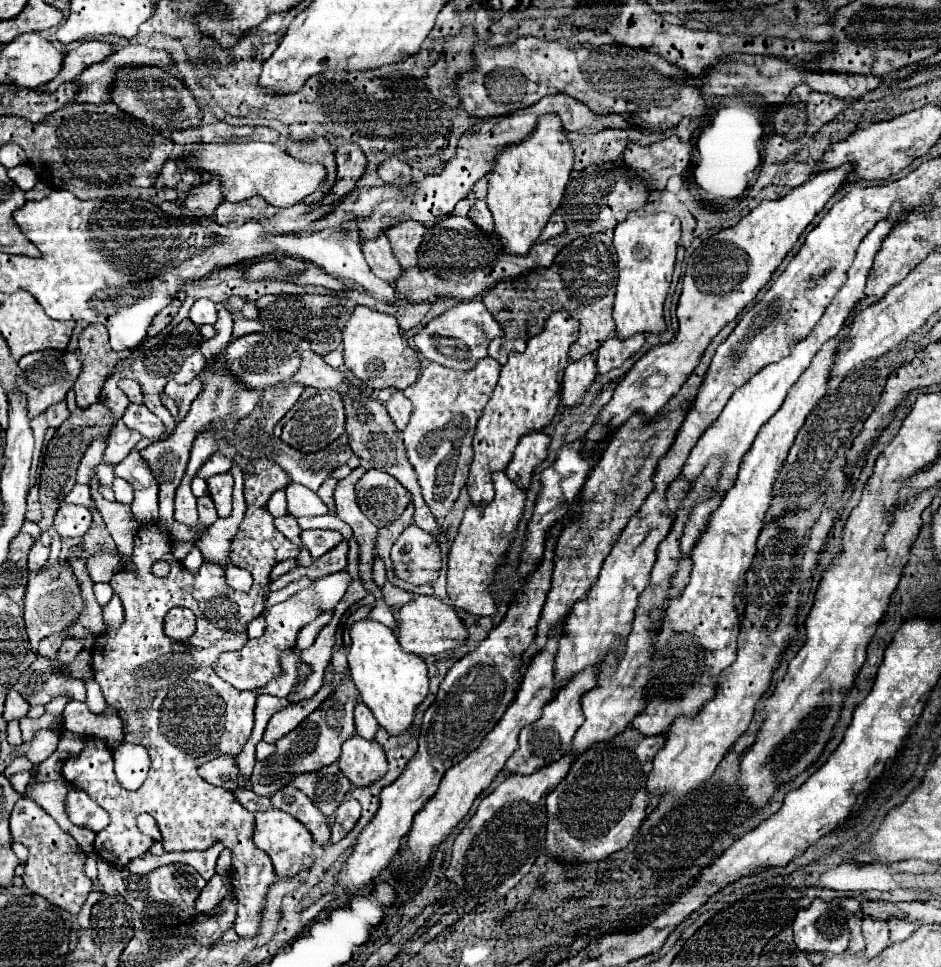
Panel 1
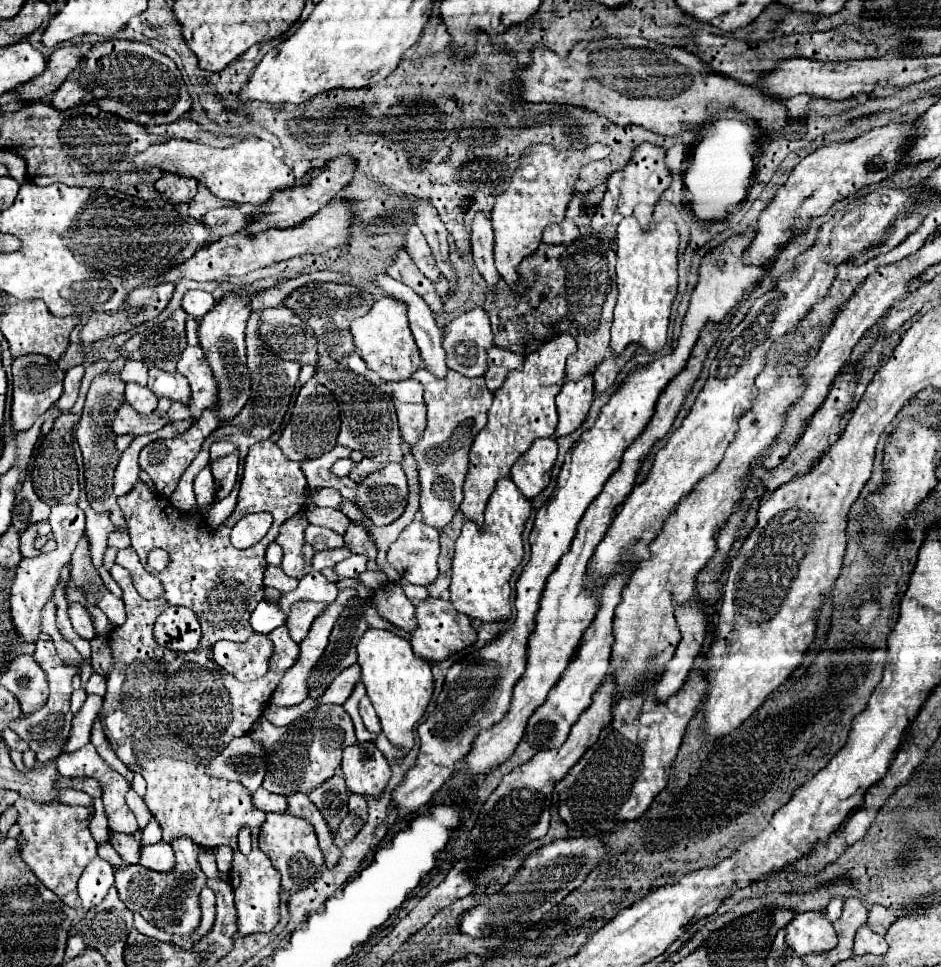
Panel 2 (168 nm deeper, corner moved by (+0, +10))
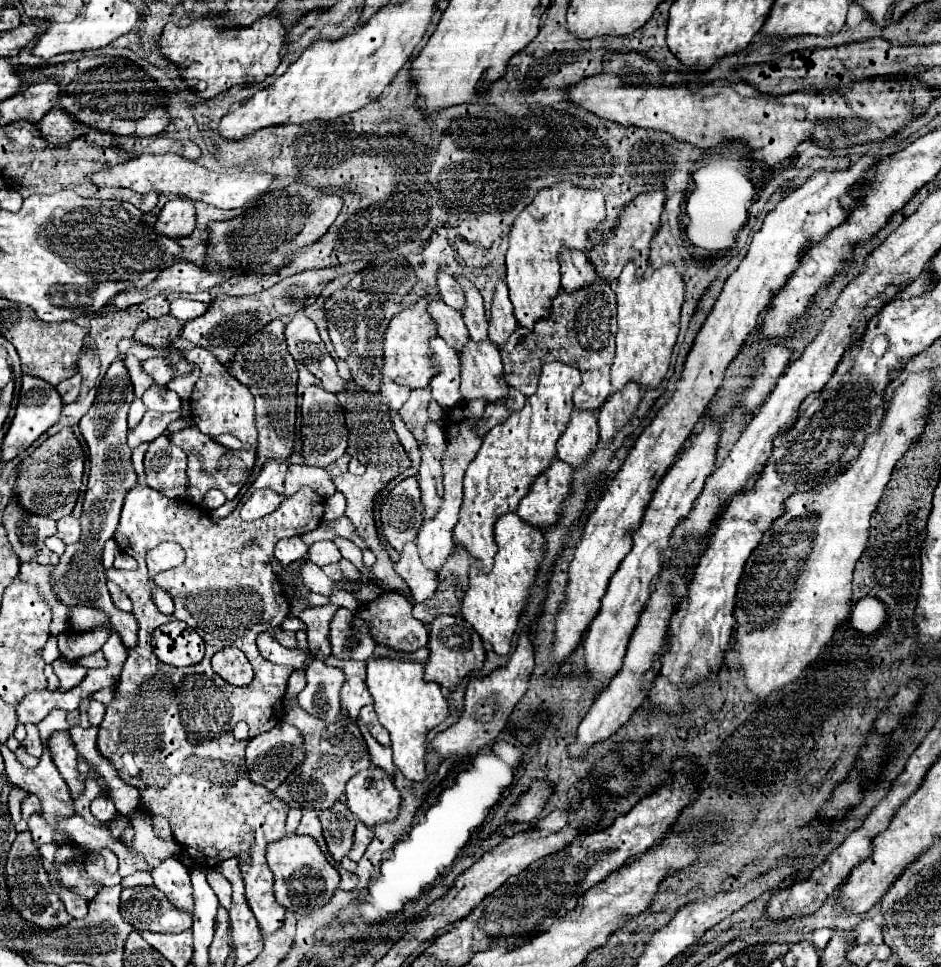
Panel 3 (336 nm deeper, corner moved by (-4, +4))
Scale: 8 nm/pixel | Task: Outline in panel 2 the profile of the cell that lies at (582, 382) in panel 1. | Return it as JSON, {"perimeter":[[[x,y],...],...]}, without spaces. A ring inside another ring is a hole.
{"perimeter":[[[584,377],[582,381],[566,381],[560,395],[556,397],[558,407],[558,427],[554,437],[566,437],[576,431],[588,417],[590,405],[594,399],[594,381]]]}

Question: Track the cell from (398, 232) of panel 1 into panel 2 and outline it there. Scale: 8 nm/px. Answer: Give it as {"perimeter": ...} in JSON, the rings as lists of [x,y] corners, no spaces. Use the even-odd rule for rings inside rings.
{"perimeter":[[[414,225],[410,227],[410,231],[406,233],[406,251],[412,257],[412,261],[416,263],[416,267],[434,283],[438,283],[442,279],[440,269],[436,267],[436,261],[432,257],[432,251],[424,239],[424,235],[420,233],[420,229]]]}

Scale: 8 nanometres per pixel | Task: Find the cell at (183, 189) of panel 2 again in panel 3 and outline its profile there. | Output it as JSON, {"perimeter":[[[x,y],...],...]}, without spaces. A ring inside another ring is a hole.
{"perimeter":[[[176,195],[172,197],[160,211],[156,231],[168,237],[184,237],[190,235],[196,227],[196,209],[194,201],[188,197]]]}

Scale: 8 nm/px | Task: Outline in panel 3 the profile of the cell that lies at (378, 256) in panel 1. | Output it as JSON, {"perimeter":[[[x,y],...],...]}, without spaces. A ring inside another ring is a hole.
{"perimeter":[[[428,287],[428,293],[426,293],[426,299],[428,299],[428,313],[430,317],[434,319],[436,327],[438,327],[438,335],[456,351],[462,351],[464,343],[468,341],[468,329],[462,321],[462,315],[452,309],[450,305],[446,305],[438,293],[436,287]]]}

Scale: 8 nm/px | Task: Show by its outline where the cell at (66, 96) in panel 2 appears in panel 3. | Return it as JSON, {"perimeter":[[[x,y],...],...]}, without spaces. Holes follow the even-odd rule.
{"perimeter":[[[54,107],[44,115],[40,121],[40,131],[44,131],[44,137],[52,143],[70,143],[76,139],[76,135],[88,131],[90,127],[84,123],[78,123],[68,111],[62,107]]]}

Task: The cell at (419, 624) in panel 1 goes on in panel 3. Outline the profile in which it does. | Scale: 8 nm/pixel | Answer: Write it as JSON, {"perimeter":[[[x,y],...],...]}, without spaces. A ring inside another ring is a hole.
{"perimeter":[[[438,615],[430,625],[430,641],[428,641],[430,657],[424,663],[424,679],[436,681],[442,687],[452,689],[464,675],[474,669],[480,669],[484,663],[484,645],[480,635],[472,629],[472,625],[454,615]]]}

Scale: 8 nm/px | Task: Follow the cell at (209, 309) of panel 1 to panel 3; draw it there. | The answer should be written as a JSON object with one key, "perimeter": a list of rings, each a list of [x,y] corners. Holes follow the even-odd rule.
{"perimeter":[[[174,299],[170,303],[170,313],[180,321],[192,321],[208,311],[208,303],[190,301],[190,299]]]}

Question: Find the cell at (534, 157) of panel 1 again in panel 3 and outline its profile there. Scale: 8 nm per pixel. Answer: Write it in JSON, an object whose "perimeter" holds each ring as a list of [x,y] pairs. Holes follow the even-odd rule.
{"perimeter":[[[568,181],[540,189],[532,203],[514,219],[508,231],[506,283],[520,325],[532,329],[536,319],[548,315],[552,295],[560,289],[558,253],[564,249],[586,251],[588,231],[596,229],[604,215],[604,195],[600,195],[598,189],[576,187]]]}

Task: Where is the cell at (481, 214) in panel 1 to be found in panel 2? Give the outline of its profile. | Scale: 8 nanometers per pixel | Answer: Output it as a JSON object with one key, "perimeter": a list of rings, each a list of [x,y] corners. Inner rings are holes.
{"perimeter":[[[476,213],[472,225],[472,249],[474,249],[474,263],[478,273],[484,277],[490,289],[496,287],[500,281],[500,273],[494,265],[494,231],[492,223],[484,213]]]}

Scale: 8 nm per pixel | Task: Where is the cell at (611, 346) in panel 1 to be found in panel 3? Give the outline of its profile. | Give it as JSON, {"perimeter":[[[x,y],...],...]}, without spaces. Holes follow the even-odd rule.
{"perimeter":[[[628,381],[622,391],[612,393],[598,411],[598,425],[600,425],[600,439],[610,441],[610,437],[620,429],[636,411],[638,401],[642,399],[642,389],[636,381]]]}

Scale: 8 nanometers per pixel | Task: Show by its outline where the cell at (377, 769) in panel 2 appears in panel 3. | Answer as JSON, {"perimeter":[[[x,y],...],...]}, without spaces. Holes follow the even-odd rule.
{"perimeter":[[[372,765],[358,771],[346,783],[346,805],[362,823],[374,827],[398,815],[400,793],[392,777],[384,769]]]}

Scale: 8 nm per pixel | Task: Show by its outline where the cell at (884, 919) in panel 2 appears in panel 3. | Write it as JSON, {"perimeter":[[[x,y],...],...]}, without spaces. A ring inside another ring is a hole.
{"perimeter":[[[864,917],[856,927],[854,927],[854,939],[856,939],[856,945],[860,943],[876,943],[880,945],[884,941],[882,937],[882,925],[880,921],[874,921],[870,917]]]}

